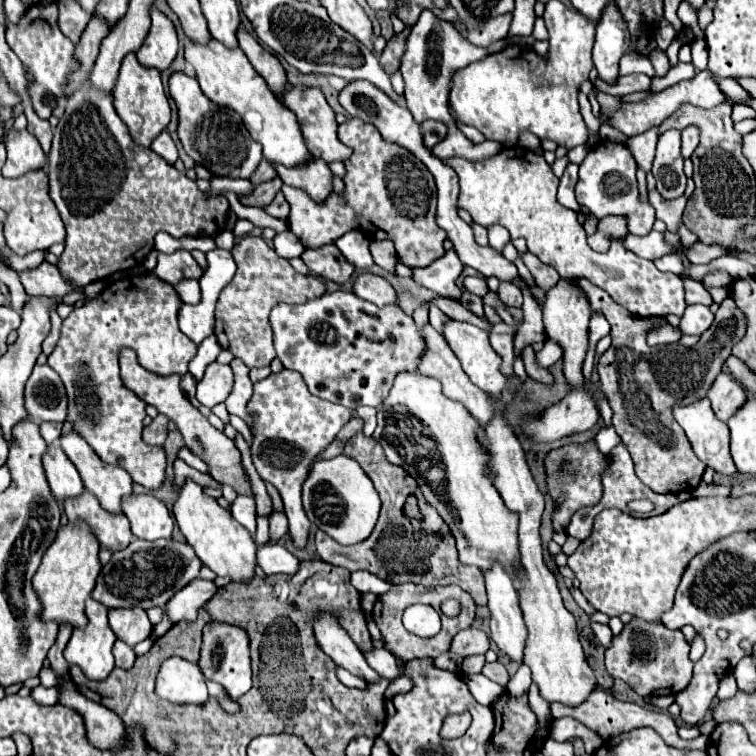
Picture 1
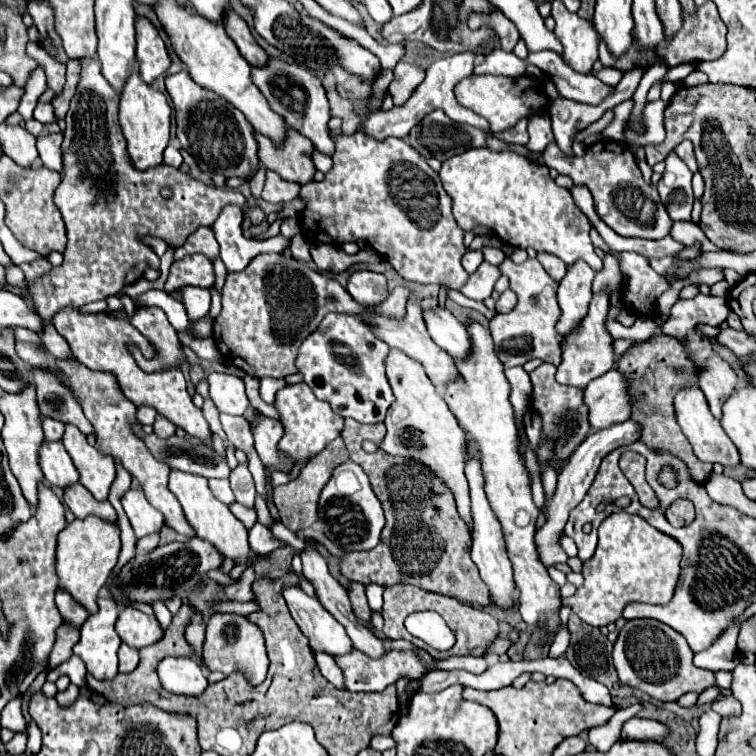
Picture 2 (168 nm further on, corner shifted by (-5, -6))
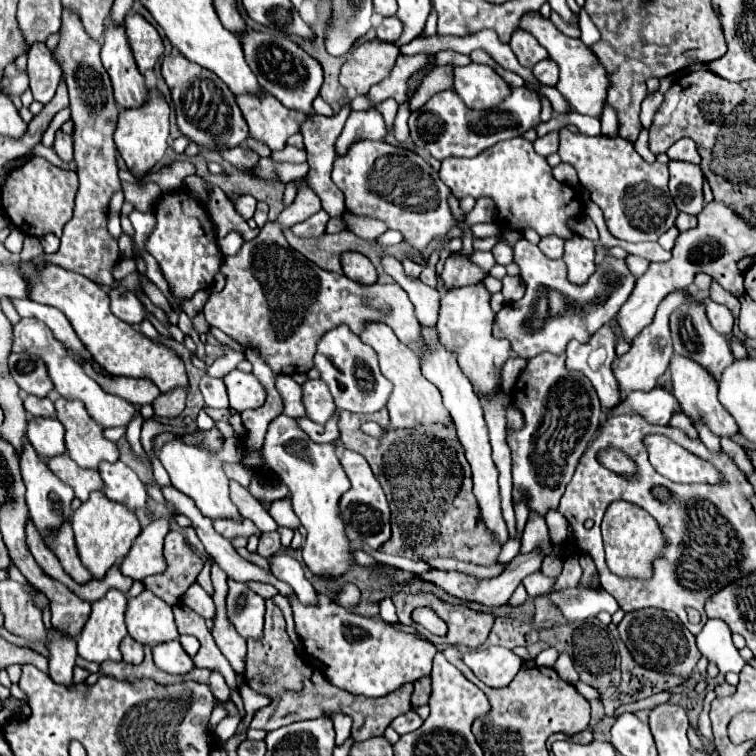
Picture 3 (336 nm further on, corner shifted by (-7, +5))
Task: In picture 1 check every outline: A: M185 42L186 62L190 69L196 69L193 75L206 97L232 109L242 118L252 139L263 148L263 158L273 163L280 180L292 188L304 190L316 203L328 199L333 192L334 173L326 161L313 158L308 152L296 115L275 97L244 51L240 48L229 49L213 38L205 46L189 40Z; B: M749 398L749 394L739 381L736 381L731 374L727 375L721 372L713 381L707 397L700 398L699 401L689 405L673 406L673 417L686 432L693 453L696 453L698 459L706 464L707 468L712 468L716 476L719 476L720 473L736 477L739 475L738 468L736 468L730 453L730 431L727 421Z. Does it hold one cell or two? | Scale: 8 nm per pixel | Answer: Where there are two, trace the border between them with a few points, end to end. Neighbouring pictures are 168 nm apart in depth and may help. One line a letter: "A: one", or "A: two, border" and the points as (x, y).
A: two, border (313, 159), (305, 164), (294, 167), (288, 167), (279, 163), (273, 164)
B: two, border (706, 398), (709, 400), (715, 415), (726, 422)

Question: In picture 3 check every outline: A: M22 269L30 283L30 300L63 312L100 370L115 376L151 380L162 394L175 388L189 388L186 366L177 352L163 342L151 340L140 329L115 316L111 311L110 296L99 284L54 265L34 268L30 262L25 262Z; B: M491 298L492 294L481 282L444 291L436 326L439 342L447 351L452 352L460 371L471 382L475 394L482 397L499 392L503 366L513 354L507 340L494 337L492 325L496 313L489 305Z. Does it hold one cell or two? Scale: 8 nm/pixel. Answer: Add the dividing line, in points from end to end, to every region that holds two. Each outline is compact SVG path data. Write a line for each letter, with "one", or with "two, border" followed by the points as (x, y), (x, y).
A: one
B: one

